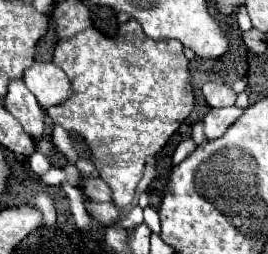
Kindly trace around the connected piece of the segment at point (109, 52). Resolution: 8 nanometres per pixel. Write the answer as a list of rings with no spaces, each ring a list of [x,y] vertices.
[[[129,18],[111,38],[91,28],[75,38],[61,40],[55,48],[53,64],[67,74],[73,94],[57,108],[47,108],[47,116],[65,130],[79,132],[93,152],[93,164],[99,170],[99,176],[113,190],[113,204],[117,208],[129,206],[143,176],[145,158],[157,154],[193,110],[195,94],[191,86],[189,60],[183,54],[183,46],[177,40],[147,38],[139,28],[139,22]]]

